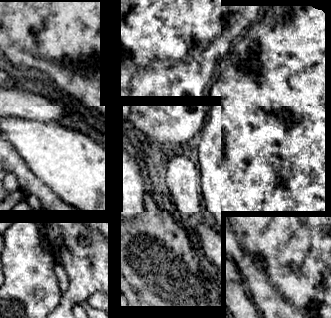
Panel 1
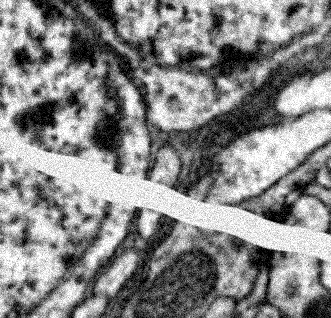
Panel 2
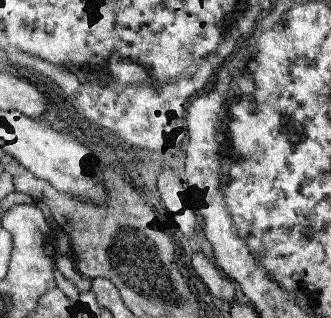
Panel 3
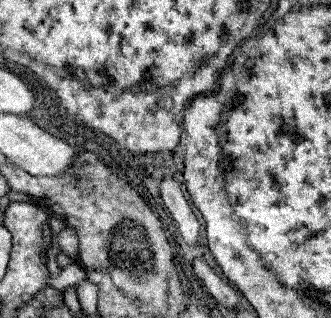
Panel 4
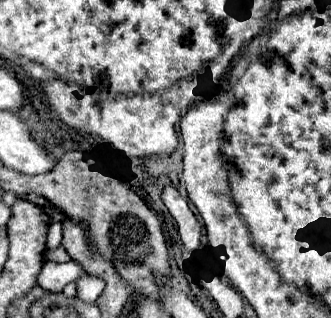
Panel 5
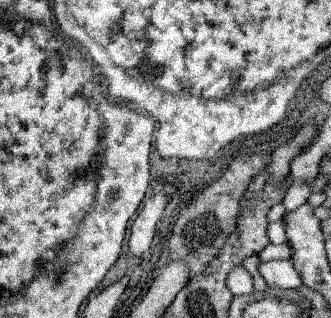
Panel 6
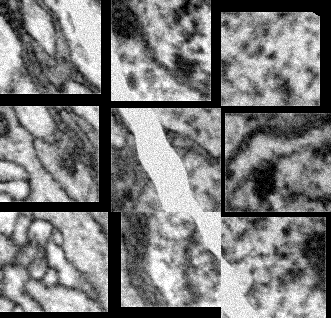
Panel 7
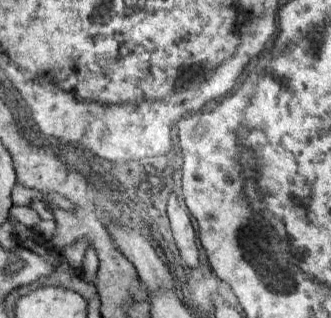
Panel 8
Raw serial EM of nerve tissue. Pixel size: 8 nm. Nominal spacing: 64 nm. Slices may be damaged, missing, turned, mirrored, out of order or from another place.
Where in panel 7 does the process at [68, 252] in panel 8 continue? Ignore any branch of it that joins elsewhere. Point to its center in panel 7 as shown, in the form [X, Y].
[18, 190]

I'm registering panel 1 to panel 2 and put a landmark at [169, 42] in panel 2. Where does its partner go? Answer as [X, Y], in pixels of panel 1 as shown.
[173, 38]

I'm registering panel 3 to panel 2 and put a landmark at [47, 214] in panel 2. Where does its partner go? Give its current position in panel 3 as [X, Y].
[280, 204]

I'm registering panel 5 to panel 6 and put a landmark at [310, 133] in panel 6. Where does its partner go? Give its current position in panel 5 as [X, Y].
[20, 133]

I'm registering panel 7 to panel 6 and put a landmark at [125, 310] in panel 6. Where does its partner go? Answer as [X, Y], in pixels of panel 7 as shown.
[31, 49]

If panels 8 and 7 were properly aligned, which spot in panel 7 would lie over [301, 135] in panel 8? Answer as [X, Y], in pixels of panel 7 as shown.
[241, 53]

